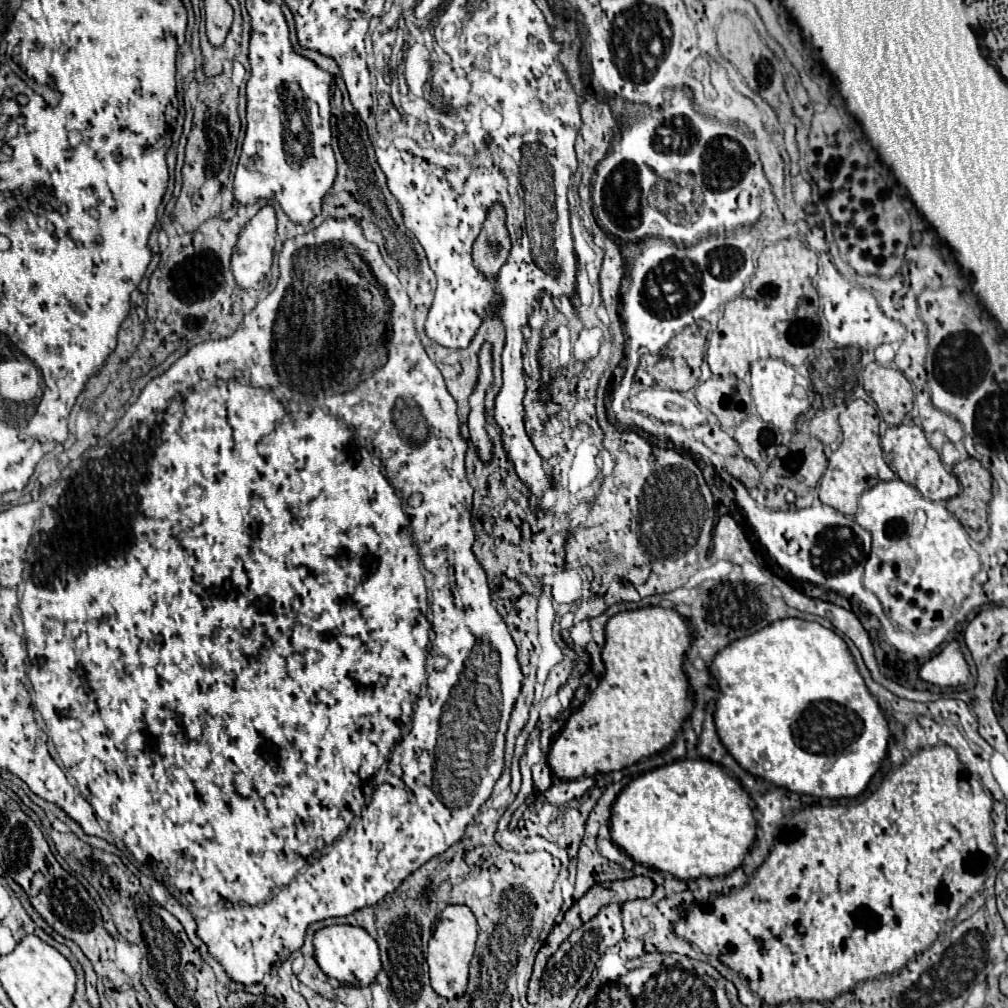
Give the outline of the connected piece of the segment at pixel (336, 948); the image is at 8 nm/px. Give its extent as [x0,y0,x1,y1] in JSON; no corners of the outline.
[313,925,381,987]

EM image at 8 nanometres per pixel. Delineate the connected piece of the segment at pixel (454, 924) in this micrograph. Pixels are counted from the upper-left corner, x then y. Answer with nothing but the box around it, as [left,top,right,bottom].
[427,905,477,999]

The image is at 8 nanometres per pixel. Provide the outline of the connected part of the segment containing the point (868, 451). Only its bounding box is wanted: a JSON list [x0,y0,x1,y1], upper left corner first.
[819,399,893,515]

